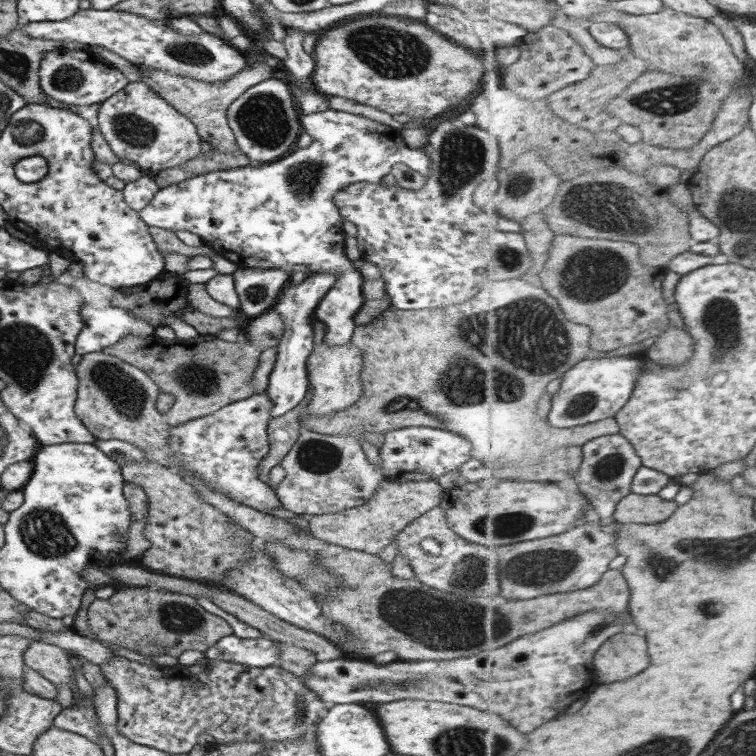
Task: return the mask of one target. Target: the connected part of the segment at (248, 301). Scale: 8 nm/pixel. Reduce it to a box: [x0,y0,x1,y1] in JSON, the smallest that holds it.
[232,267,291,318]

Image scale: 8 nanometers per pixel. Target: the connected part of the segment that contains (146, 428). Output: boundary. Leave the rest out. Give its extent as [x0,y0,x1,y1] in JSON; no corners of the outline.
[74,351,173,464]

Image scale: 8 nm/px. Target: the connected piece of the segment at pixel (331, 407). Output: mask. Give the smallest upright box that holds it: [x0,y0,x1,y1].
[307,340,363,416]

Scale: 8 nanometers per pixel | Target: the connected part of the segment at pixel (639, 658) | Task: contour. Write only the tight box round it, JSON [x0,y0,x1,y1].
[596,635,652,684]

